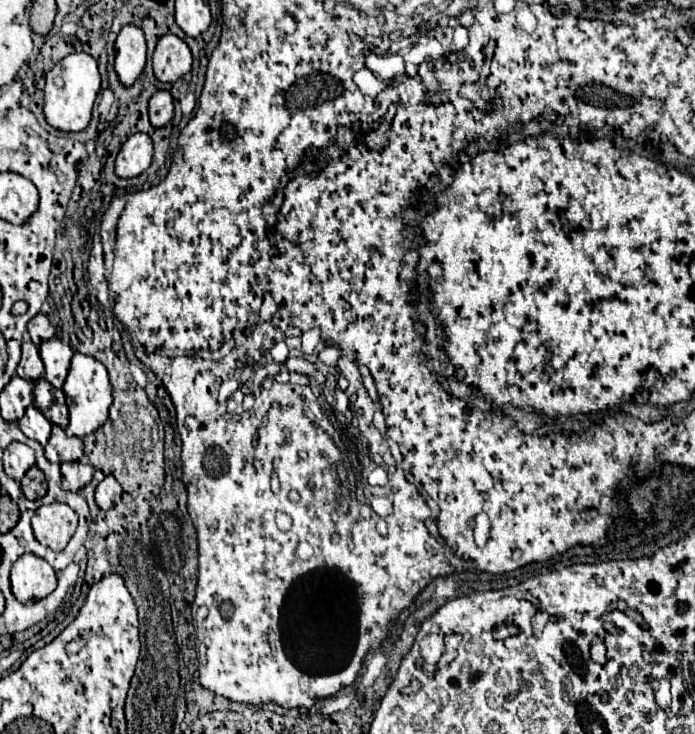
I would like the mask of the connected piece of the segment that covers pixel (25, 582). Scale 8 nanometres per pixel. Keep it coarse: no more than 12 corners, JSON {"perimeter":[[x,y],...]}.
{"perimeter":[[35,554],[11,568],[11,590],[23,604],[55,590],[55,570]]}

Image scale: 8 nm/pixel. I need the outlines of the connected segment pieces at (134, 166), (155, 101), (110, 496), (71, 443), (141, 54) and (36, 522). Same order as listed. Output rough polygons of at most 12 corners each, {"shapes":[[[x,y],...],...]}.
{"shapes":[[[129,136],[115,160],[121,178],[139,176],[153,158],[153,140]],[[159,90],[149,100],[149,118],[157,128],[173,118],[171,92]],[[113,476],[95,488],[101,510],[113,508],[121,498],[121,484]],[[53,426],[45,446],[51,462],[73,462],[84,454],[79,438]],[[127,24],[115,42],[115,70],[131,86],[145,68],[145,34]],[[59,502],[33,514],[35,538],[61,552],[75,534],[77,514]]]}

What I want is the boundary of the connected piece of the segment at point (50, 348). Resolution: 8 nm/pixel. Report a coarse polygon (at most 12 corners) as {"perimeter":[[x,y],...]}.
{"perimeter":[[53,338],[39,346],[45,380],[65,384],[71,346]]}

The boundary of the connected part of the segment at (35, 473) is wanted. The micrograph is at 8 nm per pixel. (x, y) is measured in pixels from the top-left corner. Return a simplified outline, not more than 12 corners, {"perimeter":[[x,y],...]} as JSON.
{"perimeter":[[31,466],[21,480],[23,494],[39,500],[47,492],[45,474]]}

